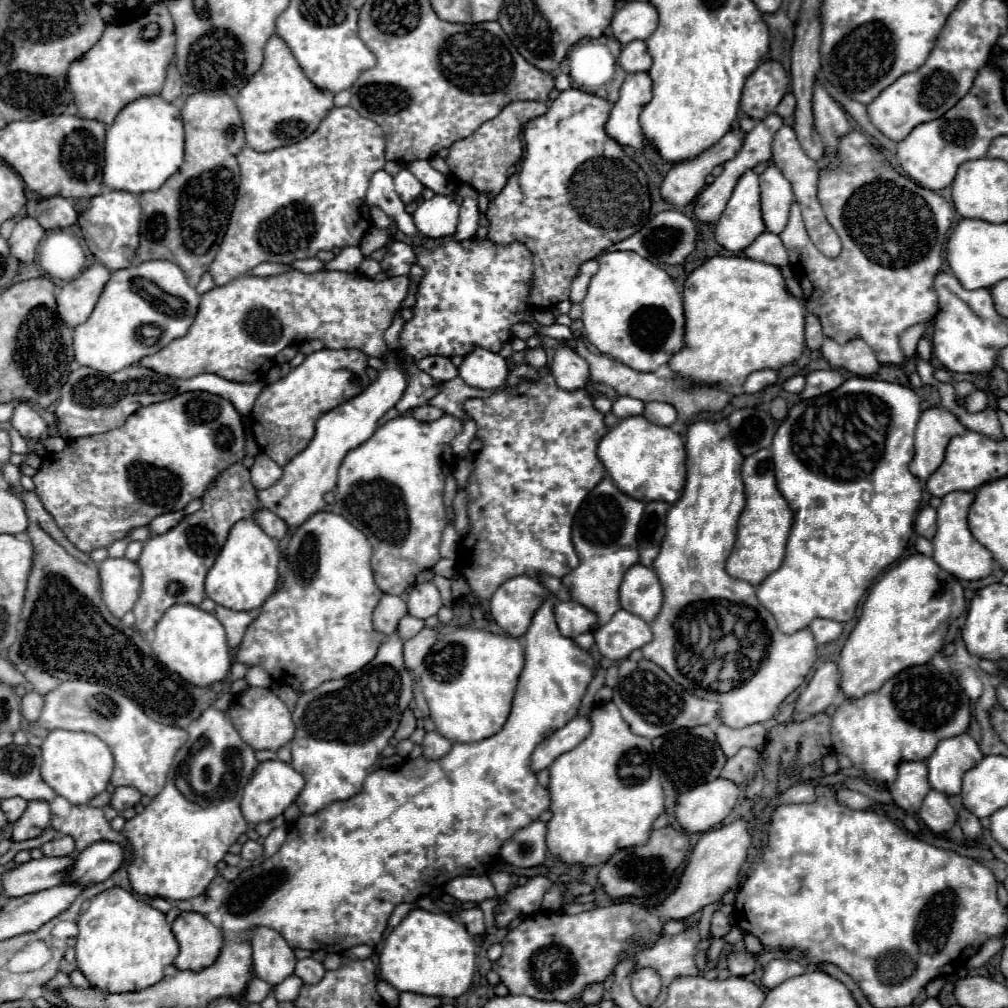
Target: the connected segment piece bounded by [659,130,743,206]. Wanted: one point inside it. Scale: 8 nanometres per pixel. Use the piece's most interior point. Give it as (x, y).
(685, 180)

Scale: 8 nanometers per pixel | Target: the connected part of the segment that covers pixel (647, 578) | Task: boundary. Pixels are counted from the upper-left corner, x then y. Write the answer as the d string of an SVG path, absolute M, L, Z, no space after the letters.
M635 564L627 570L621 590L619 590L621 608L651 622L661 608L663 590L655 572L643 564Z

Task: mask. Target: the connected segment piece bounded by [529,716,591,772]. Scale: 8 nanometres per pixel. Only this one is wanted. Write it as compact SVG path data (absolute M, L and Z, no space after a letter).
M573 718L571 722L567 722L563 728L555 730L549 738L545 738L535 752L531 754L531 770L539 772L545 770L557 756L573 750L591 730L591 722L589 718Z

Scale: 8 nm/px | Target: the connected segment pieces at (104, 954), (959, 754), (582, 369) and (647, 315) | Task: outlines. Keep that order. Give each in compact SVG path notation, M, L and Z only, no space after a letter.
M111 888L97 894L89 908L79 916L77 968L85 978L107 992L133 992L153 986L179 954L179 944L165 920L165 914L137 900L123 888Z
M969 734L941 740L933 756L927 760L929 784L945 796L961 792L961 780L983 758L977 742Z
M567 344L559 346L551 364L551 374L555 376L557 384L563 390L575 390L583 388L589 378L589 366L587 362Z
M603 252L599 256L599 270L589 282L589 290L581 302L583 306L583 328L589 342L603 354L613 356L627 364L633 370L653 372L661 364L667 364L669 358L683 346L683 302L681 294L675 288L669 274L651 264L647 258L641 258L637 252Z

